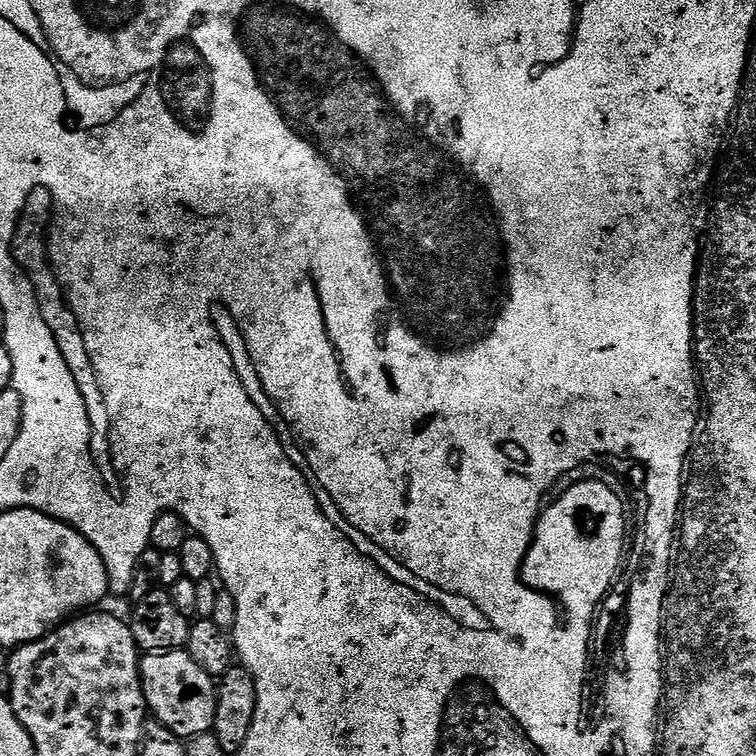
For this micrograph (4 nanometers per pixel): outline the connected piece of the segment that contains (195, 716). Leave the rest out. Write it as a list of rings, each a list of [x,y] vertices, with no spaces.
[[[177,650],[175,652],[149,652],[140,657],[140,681],[144,687],[144,700],[148,703],[149,713],[156,716],[156,724],[162,728],[169,728],[175,736],[181,738],[191,738],[196,735],[202,735],[204,732],[212,732],[214,726],[214,714],[216,713],[216,684],[213,677],[206,674],[206,670],[202,670],[202,666],[198,666],[198,662],[194,662],[194,658],[190,658],[187,650]]]

